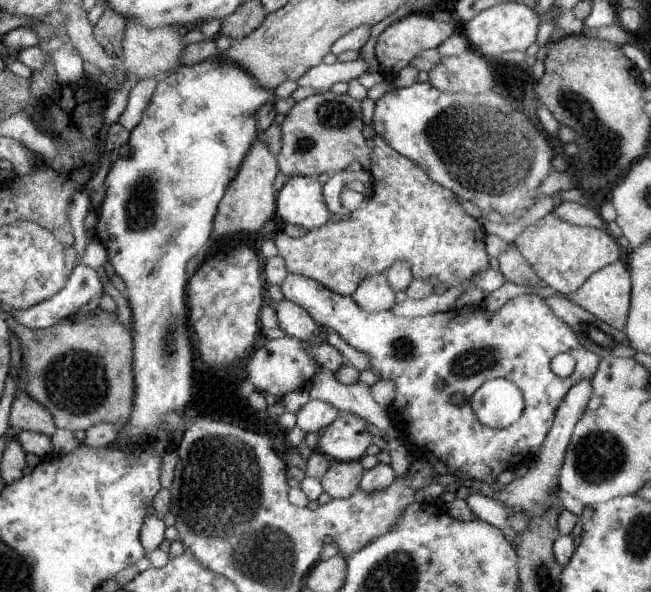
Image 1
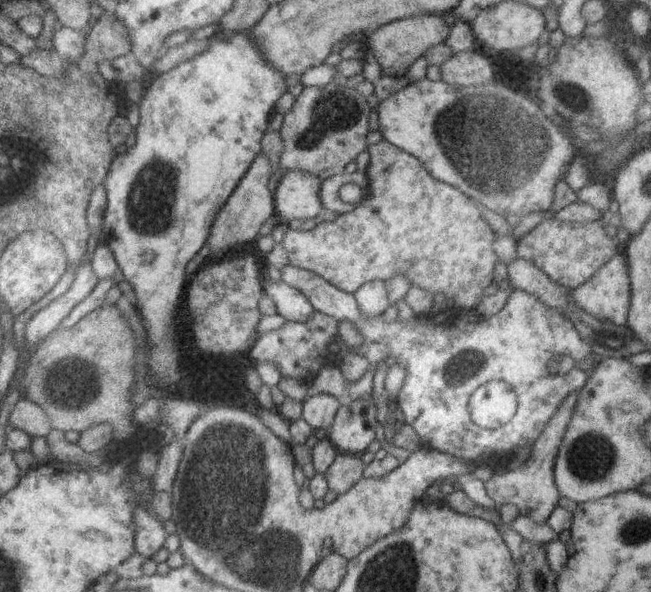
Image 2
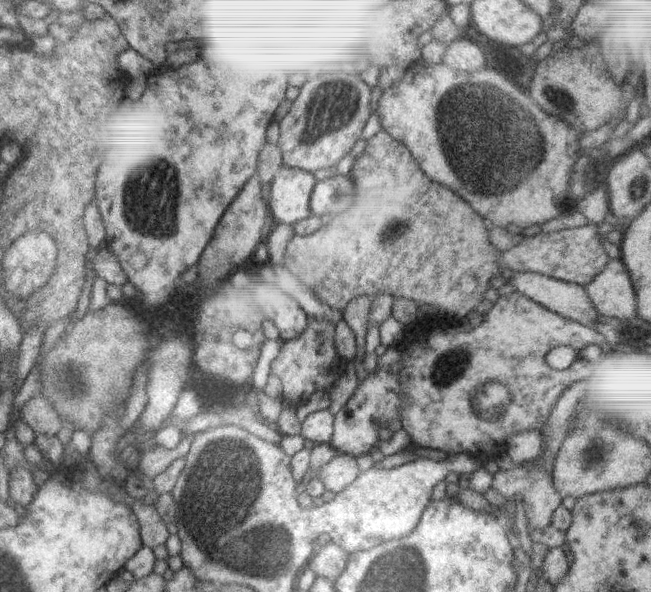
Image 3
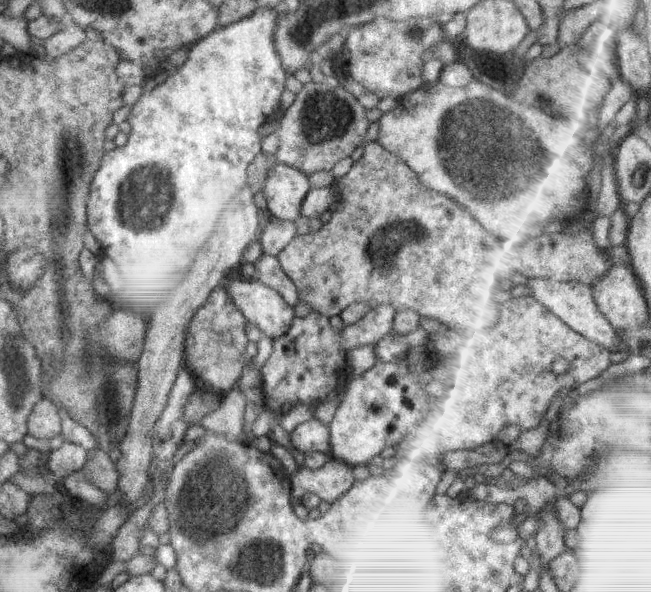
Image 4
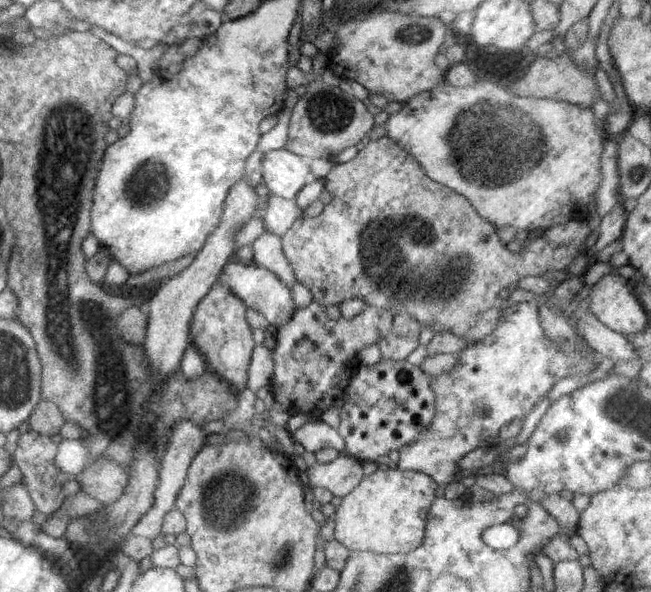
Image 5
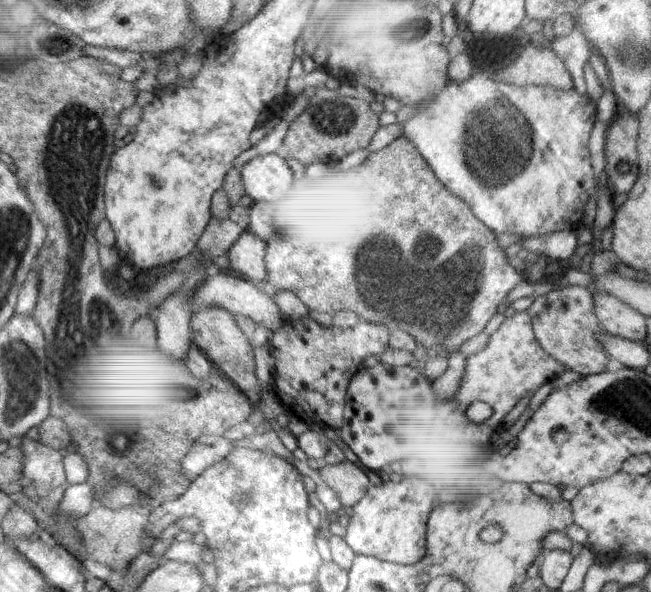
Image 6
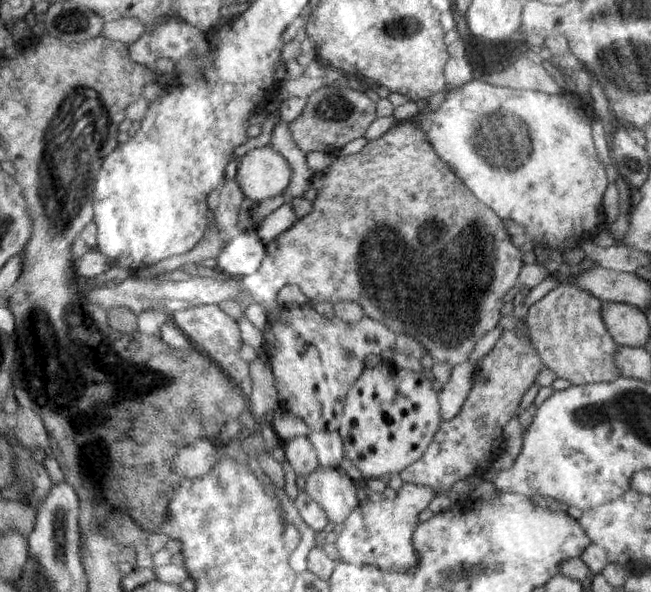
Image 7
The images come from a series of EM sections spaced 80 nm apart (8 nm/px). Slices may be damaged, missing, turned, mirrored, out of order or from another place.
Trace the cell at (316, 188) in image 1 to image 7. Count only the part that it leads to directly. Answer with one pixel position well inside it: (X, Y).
(261, 171)

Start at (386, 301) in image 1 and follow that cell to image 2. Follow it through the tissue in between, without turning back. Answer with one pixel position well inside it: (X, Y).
(371, 299)

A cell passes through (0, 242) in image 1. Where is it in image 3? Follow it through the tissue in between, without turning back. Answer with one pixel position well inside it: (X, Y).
(29, 264)

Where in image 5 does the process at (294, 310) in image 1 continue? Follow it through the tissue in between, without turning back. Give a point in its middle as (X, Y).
(259, 288)

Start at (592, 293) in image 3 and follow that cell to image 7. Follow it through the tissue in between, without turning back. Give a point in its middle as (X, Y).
(629, 325)

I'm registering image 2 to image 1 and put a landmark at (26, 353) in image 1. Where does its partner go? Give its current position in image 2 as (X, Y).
(20, 355)

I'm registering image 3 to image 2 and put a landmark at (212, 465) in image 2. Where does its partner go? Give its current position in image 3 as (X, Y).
(212, 468)

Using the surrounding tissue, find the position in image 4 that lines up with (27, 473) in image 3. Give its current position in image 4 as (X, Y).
(18, 476)

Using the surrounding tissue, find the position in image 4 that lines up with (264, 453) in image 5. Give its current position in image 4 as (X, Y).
(249, 457)

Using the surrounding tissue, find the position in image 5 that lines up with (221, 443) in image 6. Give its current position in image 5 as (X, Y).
(208, 440)

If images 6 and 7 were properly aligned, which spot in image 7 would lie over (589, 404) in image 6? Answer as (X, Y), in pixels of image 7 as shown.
(586, 415)

